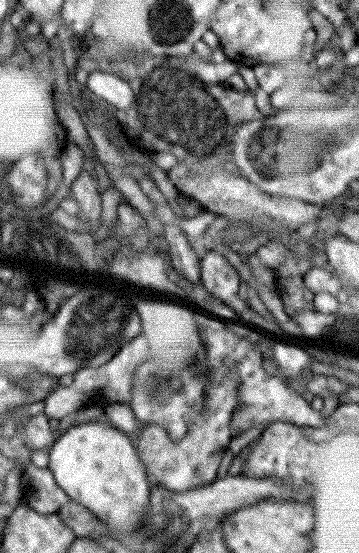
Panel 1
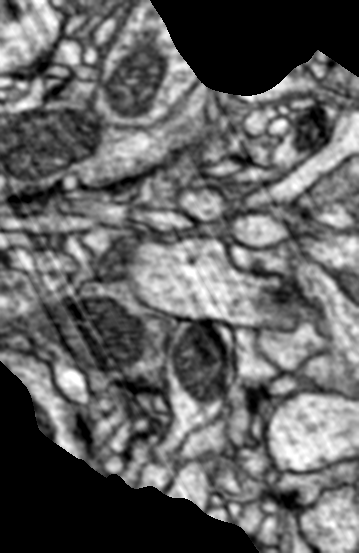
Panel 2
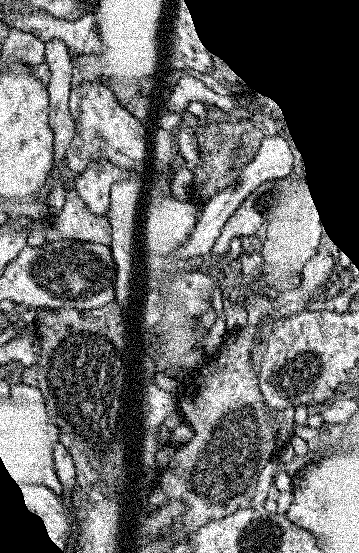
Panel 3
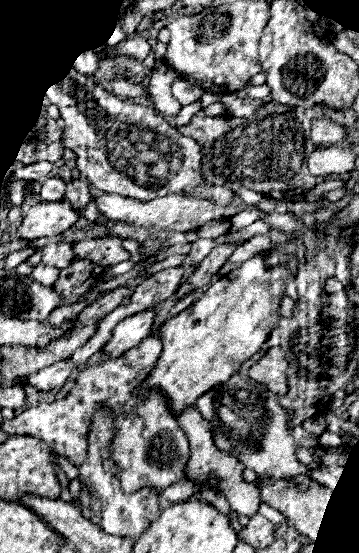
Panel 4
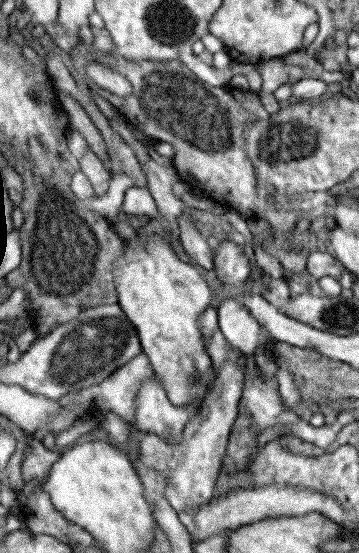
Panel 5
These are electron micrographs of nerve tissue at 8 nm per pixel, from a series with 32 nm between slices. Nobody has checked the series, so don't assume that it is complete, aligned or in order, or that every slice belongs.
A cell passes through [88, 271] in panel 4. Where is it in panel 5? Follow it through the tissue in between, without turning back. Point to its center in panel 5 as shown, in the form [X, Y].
[298, 283]

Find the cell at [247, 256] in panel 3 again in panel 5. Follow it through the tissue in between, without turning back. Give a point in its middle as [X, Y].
[291, 263]

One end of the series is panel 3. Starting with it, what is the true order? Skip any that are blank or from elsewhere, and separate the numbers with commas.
3, 5, 2, 1, 4

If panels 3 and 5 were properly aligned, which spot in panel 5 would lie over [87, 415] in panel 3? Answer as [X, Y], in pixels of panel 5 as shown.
[52, 222]

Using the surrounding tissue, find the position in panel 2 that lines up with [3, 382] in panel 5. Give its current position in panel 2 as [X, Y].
[180, 442]

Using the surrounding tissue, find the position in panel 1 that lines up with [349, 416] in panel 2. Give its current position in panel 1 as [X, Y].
[131, 493]

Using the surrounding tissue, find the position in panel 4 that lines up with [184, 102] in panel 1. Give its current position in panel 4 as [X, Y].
[258, 143]

